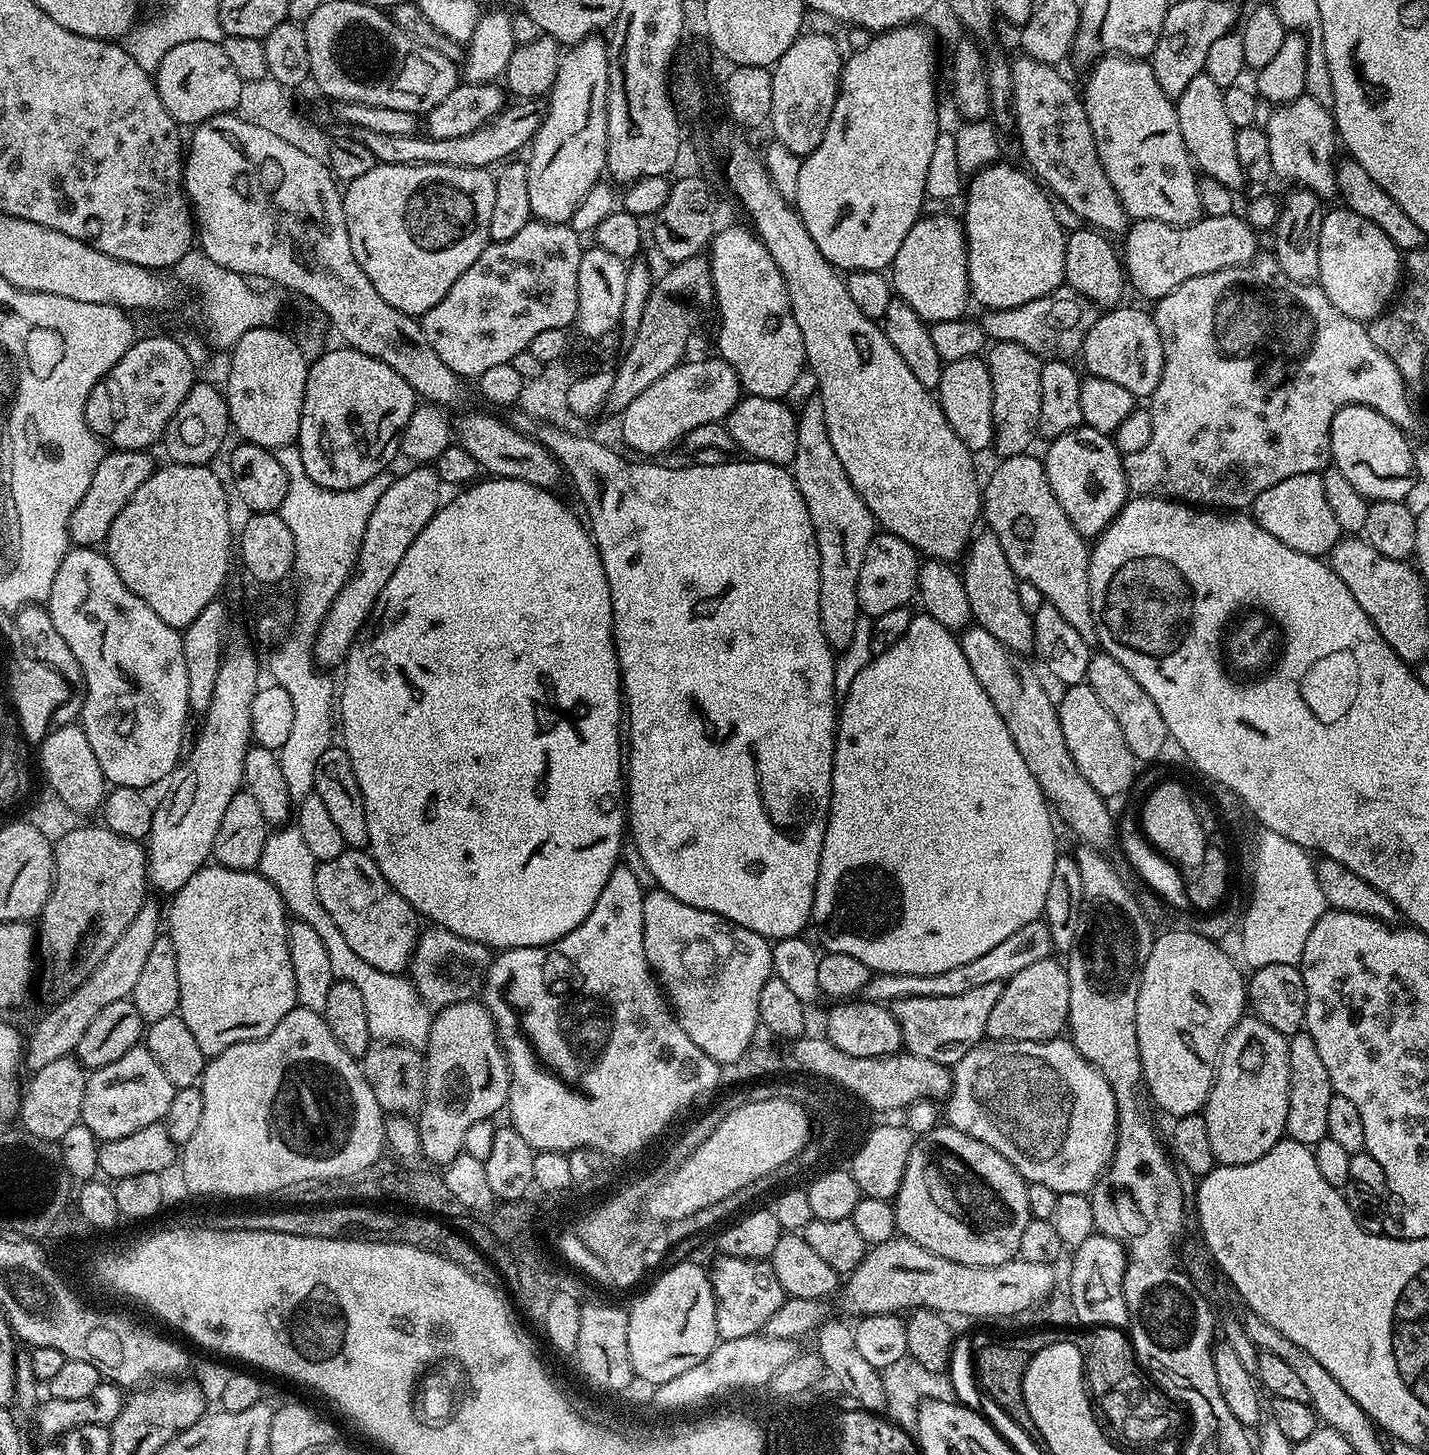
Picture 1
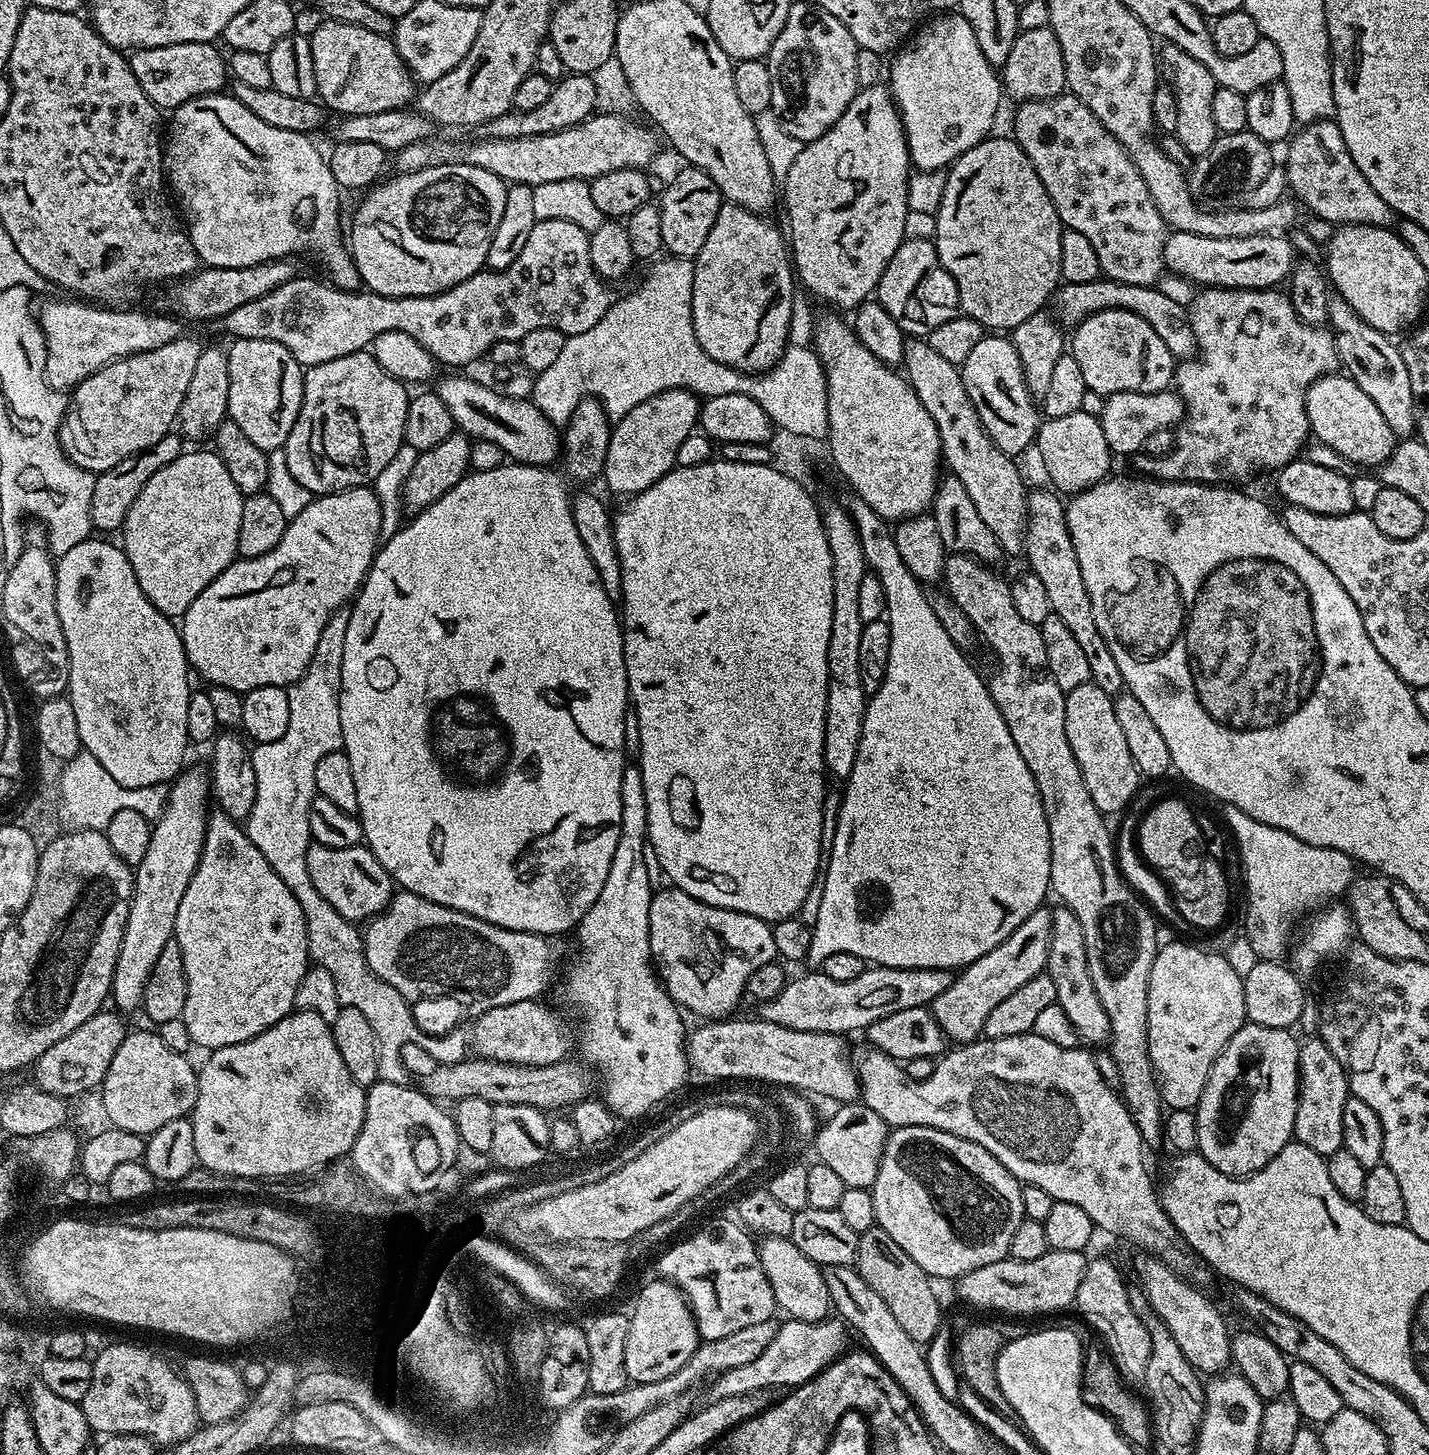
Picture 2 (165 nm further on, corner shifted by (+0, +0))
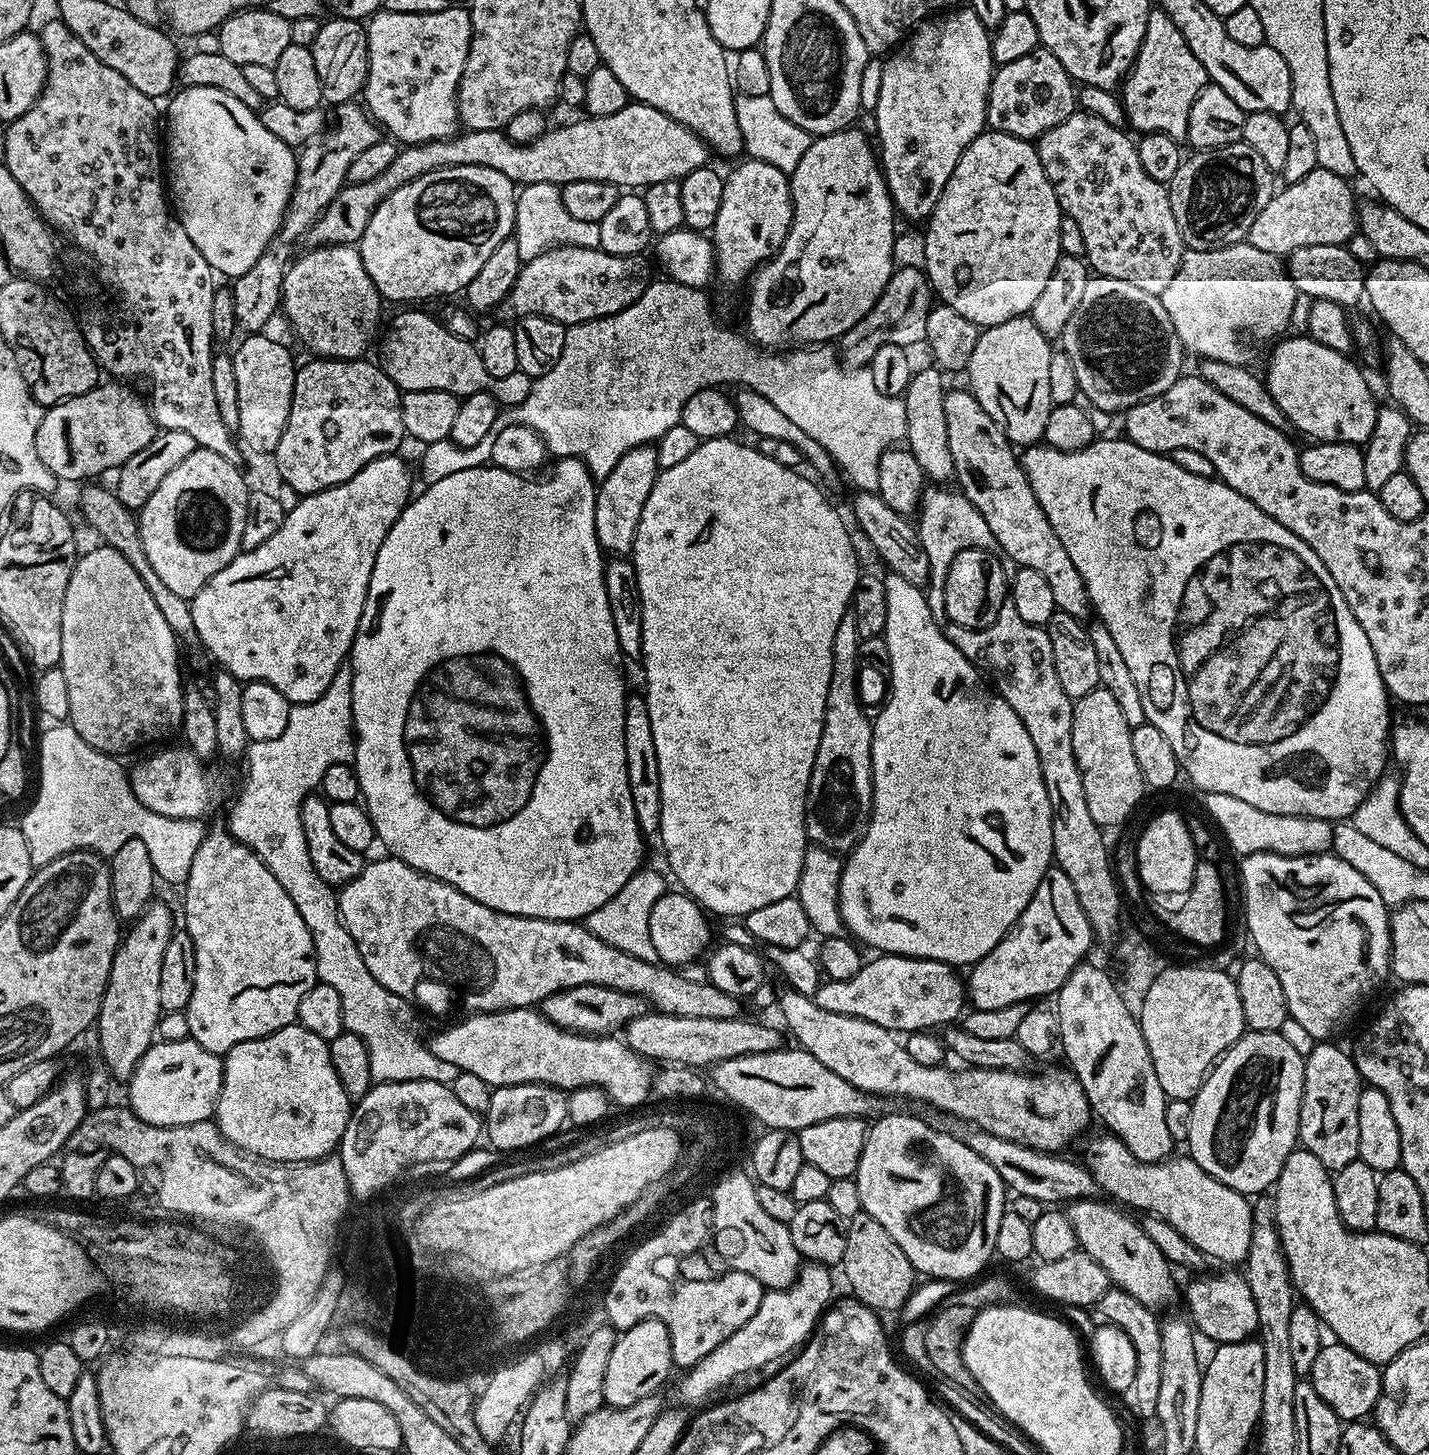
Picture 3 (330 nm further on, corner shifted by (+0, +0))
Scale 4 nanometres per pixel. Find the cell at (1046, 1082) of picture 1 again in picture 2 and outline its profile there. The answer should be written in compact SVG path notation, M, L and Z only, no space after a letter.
M1027 1034L1016 1037L998 1038L990 1040L981 1038L973 1040L970 1044L962 1044L953 1047L951 1050L945 1051L943 1055L936 1060L936 1069L934 1074L930 1074L930 1078L925 1080L911 1080L903 1070L901 1061L890 1058L885 1052L877 1052L875 1050L867 1050L858 1056L856 1064L856 1075L860 1078L860 1095L859 1099L870 1110L874 1110L874 1114L878 1114L884 1119L885 1124L892 1128L901 1128L902 1126L930 1126L934 1130L942 1130L954 1134L958 1138L966 1138L970 1142L978 1142L978 1146L982 1146L986 1150L990 1150L990 1154L994 1154L994 1158L998 1158L998 1162L1002 1162L1002 1166L1006 1166L1006 1170L1010 1170L1010 1174L1014 1174L1014 1178L1019 1180L1021 1185L1033 1184L1046 1190L1046 1194L1050 1194L1053 1200L1061 1200L1062 1202L1074 1202L1074 1206L1079 1206L1081 1210L1086 1210L1086 1214L1090 1214L1093 1225L1097 1229L1100 1228L1104 1232L1113 1232L1116 1236L1121 1236L1124 1240L1129 1240L1132 1244L1137 1244L1143 1253L1149 1256L1157 1256L1162 1262L1166 1262L1166 1266L1170 1266L1170 1270L1174 1270L1183 1280L1187 1280L1189 1284L1204 1286L1210 1277L1209 1269L1203 1260L1196 1255L1194 1249L1184 1241L1182 1234L1174 1226L1174 1222L1170 1222L1170 1218L1166 1214L1166 1210L1160 1201L1160 1193L1157 1185L1152 1185L1152 1176L1148 1173L1148 1168L1144 1165L1144 1151L1146 1145L1144 1139L1138 1134L1138 1126L1134 1126L1134 1118L1130 1118L1128 1107L1124 1104L1124 1098L1120 1095L1115 1087L1112 1088L1104 1081L1104 1076L1100 1073L1100 1068L1096 1065L1096 1060L1083 1047L1080 1048L1063 1048L1060 1044L1055 1044L1052 1040L1047 1040L1044 1036L1034 1036L1035 1034Z

